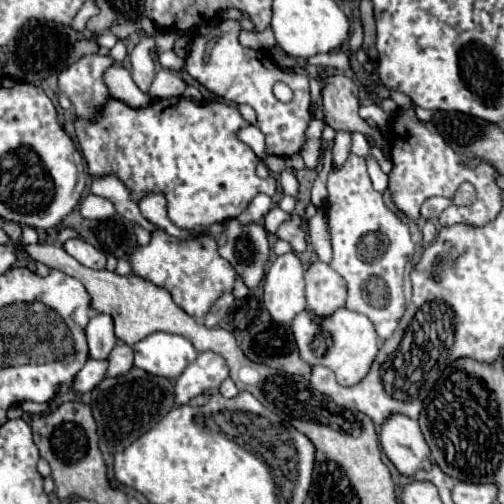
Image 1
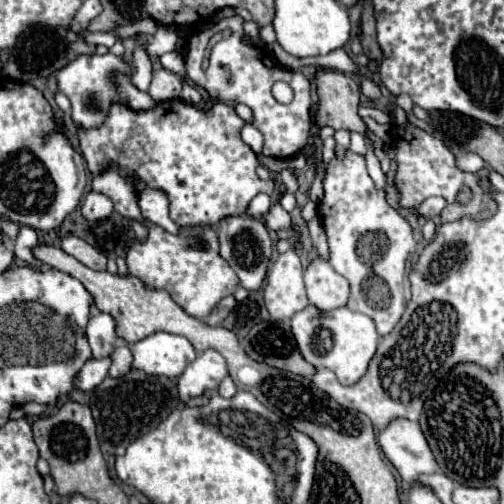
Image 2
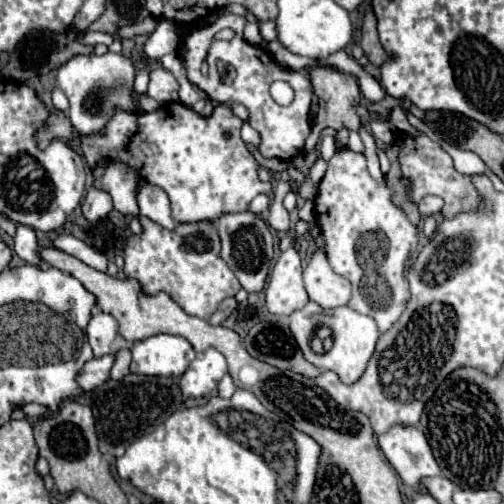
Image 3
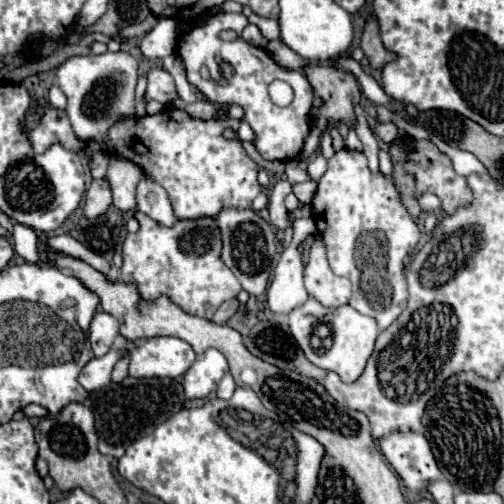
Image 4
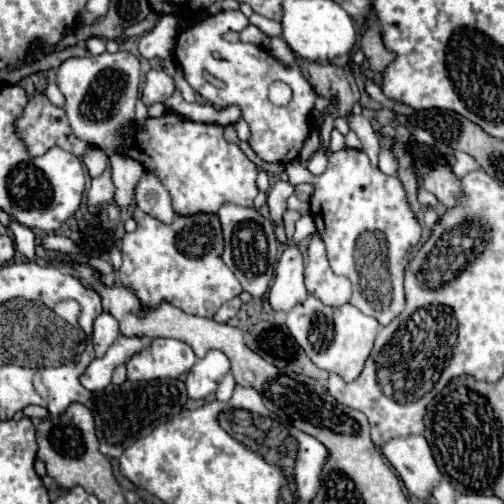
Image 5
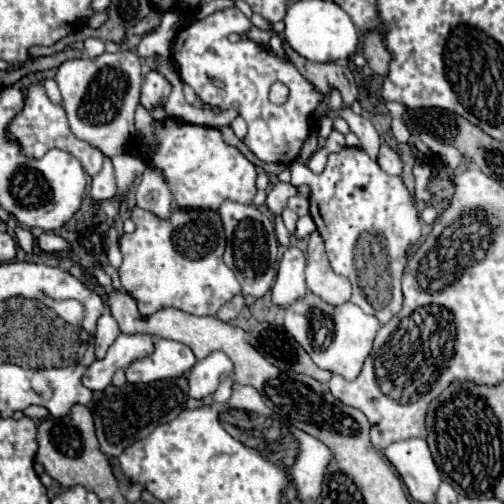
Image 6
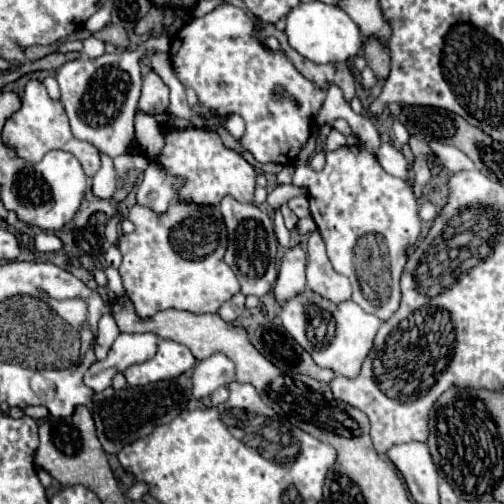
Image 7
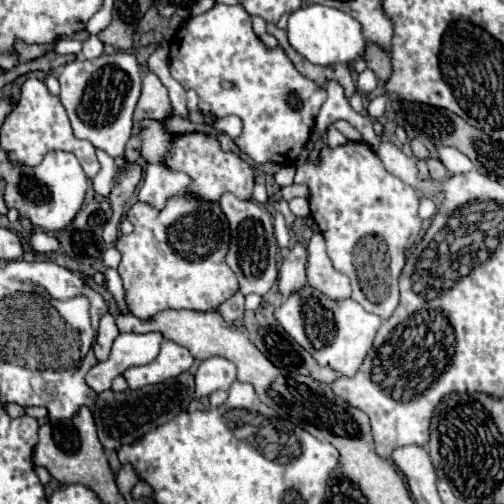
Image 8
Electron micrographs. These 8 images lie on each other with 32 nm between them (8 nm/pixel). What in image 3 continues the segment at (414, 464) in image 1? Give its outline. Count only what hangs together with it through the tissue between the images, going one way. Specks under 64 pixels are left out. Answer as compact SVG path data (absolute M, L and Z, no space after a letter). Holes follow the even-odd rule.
M398 424L378 436L378 444L402 482L410 488L422 488L422 478L442 474L426 436L418 428Z

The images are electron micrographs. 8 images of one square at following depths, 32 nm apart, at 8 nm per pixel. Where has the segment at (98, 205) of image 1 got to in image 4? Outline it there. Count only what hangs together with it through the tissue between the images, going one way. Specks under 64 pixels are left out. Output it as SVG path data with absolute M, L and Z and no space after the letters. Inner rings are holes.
M106 178L92 180L90 190L86 192L86 204L84 214L104 214L112 206L112 190L108 184L104 184Z

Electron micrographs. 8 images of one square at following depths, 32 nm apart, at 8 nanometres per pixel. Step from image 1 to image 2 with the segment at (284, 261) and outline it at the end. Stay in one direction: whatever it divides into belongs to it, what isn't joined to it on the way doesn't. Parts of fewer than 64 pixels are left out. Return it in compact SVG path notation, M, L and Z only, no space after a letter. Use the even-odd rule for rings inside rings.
M294 248L280 254L268 270L264 302L268 312L278 320L290 318L294 312L302 310L308 304L302 280L302 262Z

